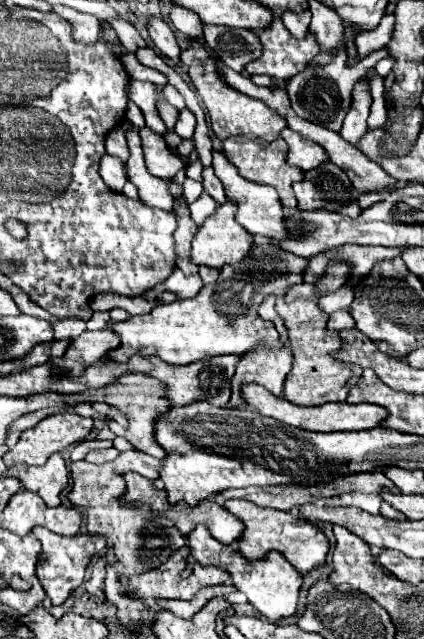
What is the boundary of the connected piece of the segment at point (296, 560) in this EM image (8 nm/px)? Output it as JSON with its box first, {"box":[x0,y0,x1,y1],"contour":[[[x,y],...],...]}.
{"box":[223,500,329,574],"contour":[[[227,500],[223,506],[233,516],[237,516],[245,526],[245,530],[241,532],[241,536],[237,540],[237,550],[247,560],[259,560],[267,552],[277,550],[301,574],[325,564],[325,556],[329,552],[329,542],[327,542],[325,534],[319,530],[317,524],[301,518],[297,512],[281,512],[281,510],[273,510],[273,508],[259,508],[257,504],[251,504],[247,500]]]}

